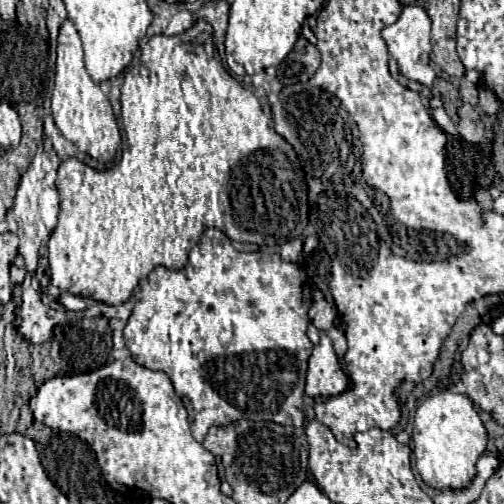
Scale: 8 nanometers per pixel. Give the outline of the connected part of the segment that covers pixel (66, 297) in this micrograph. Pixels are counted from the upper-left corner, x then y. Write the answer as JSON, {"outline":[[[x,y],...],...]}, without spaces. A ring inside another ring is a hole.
{"outline":[[[69,292],[62,293],[61,298],[59,298],[59,302],[61,302],[61,304],[68,310],[72,311],[81,311],[86,309],[87,306],[83,298],[77,298],[77,296]]]}

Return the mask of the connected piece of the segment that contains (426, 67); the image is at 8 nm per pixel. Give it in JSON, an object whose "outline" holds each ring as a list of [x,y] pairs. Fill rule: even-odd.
{"outline":[[[403,6],[403,12],[399,20],[387,28],[383,28],[383,40],[387,44],[389,56],[399,64],[399,70],[415,82],[421,82],[425,86],[431,86],[435,80],[435,70],[431,68],[429,52],[431,52],[431,42],[429,42],[429,32],[431,32],[431,18],[421,6]]]}

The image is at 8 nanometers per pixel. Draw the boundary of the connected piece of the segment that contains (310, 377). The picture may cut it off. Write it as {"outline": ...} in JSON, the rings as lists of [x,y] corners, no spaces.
{"outline":[[[321,332],[321,342],[313,348],[309,356],[305,394],[311,398],[337,396],[347,388],[347,384],[349,380],[341,370],[341,364],[333,350],[333,342],[325,332]]]}

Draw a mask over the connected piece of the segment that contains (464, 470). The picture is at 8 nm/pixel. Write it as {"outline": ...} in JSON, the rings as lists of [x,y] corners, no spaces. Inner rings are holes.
{"outline":[[[451,390],[429,396],[415,412],[413,420],[413,454],[423,482],[435,490],[465,488],[475,476],[477,458],[485,452],[487,430],[469,396]]]}

